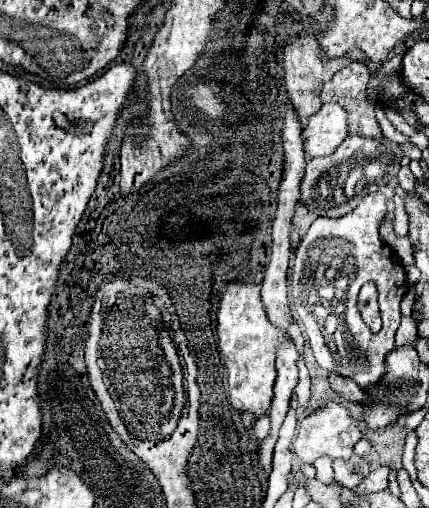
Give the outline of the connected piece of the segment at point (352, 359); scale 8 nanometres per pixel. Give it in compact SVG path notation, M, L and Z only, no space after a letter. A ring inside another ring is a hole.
M377 192L367 194L359 206L345 216L317 218L295 250L289 280L293 308L303 324L317 364L327 372L353 378L365 388L383 376L385 356L395 348L399 304L409 286L395 252L379 236L379 220L385 212L385 196ZM369 280L373 280L378 289L382 328L377 334L367 328L357 308L357 294Z

